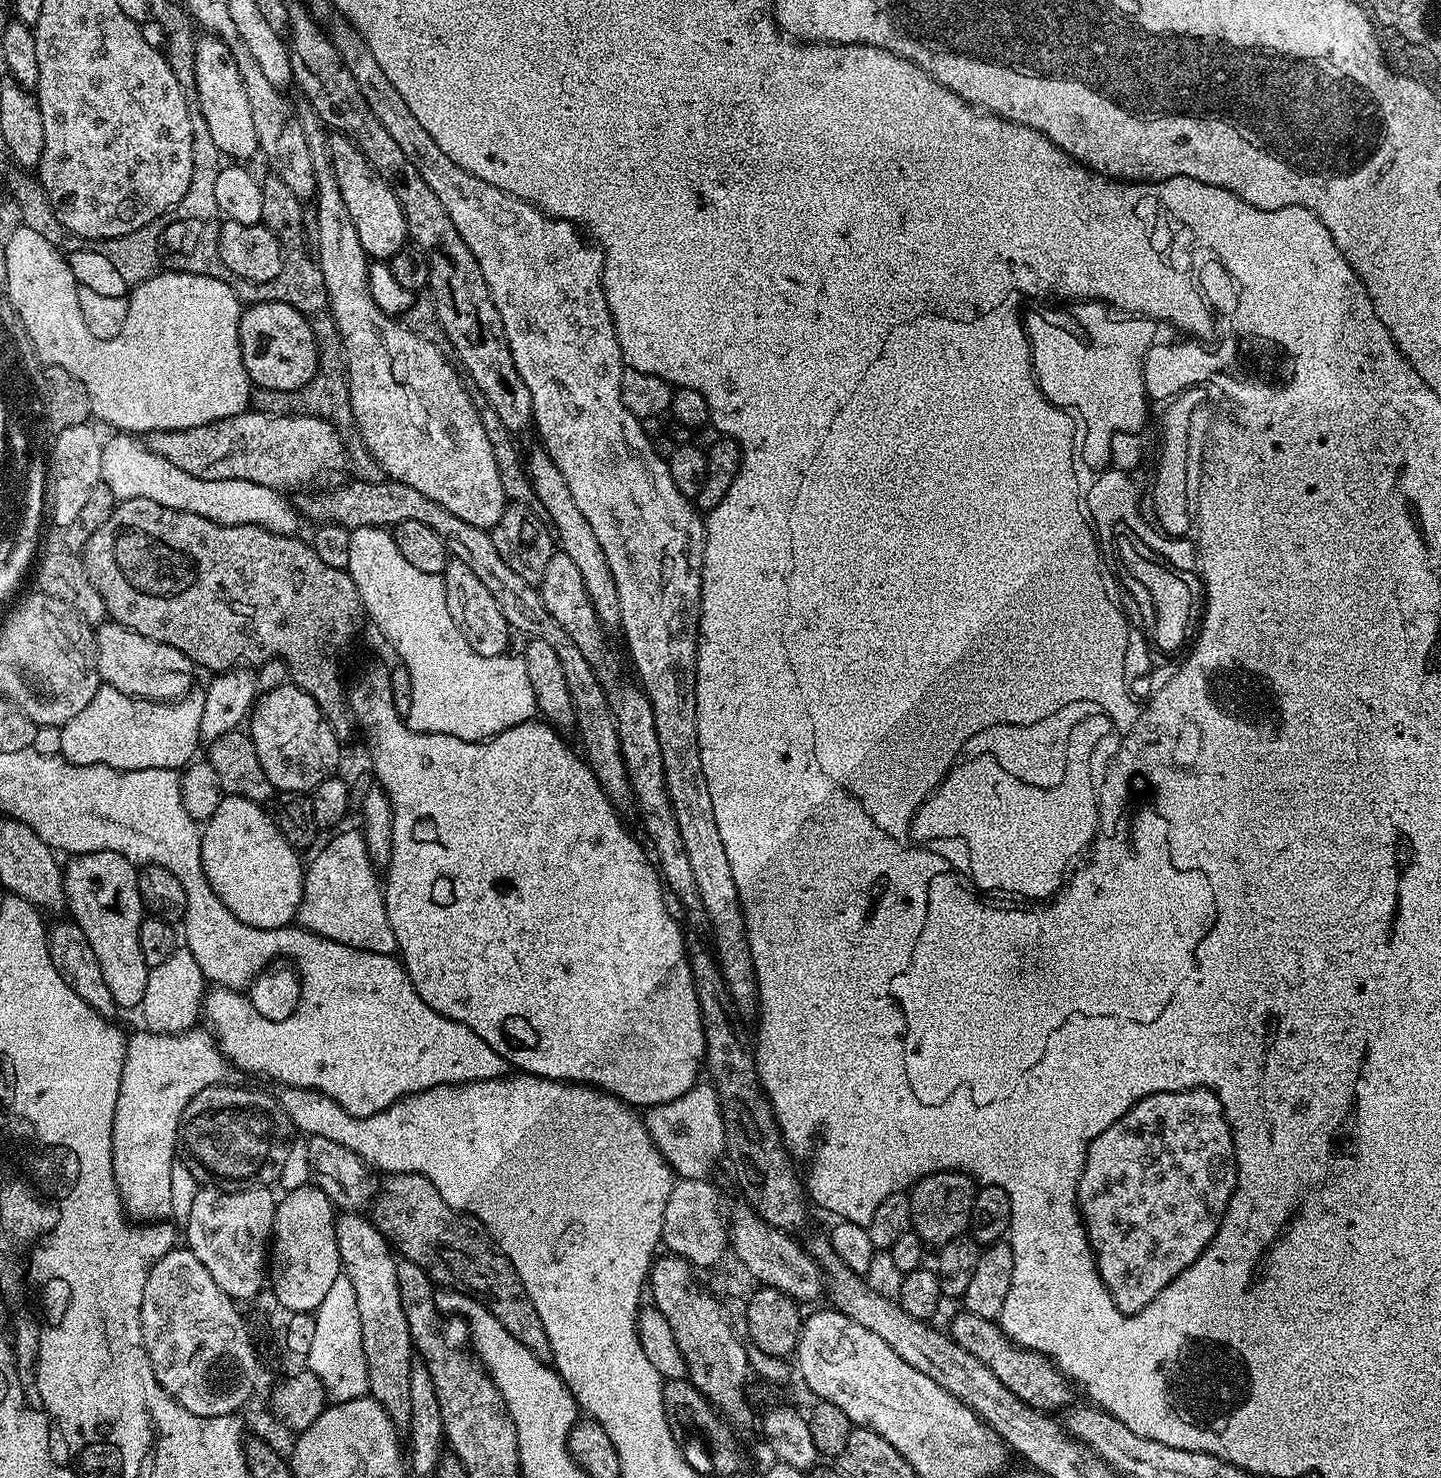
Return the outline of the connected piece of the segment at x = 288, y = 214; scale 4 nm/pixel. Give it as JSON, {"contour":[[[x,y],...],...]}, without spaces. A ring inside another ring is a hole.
{"contour":[[[291,194],[284,196],[265,195],[263,225],[269,228],[280,239],[284,247],[284,265],[278,278],[270,278],[270,282],[250,282],[238,278],[226,262],[218,254],[218,234],[220,224],[209,222],[201,224],[195,229],[194,235],[184,247],[173,251],[167,257],[166,264],[173,272],[186,274],[202,274],[210,278],[218,278],[234,290],[236,297],[245,305],[277,300],[294,306],[310,322],[313,328],[316,324],[336,324],[332,317],[332,306],[328,302],[326,278],[322,278],[322,266],[318,254],[318,222],[316,221],[315,207],[309,201],[302,200]],[[197,231],[197,232],[196,232]]]}

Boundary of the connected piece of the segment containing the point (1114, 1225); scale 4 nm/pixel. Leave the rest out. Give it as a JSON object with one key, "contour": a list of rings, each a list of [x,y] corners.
{"contour":[[[1206,1088],[1156,1092],[1142,1098],[1125,1116],[1118,1118],[1110,1130],[1102,1130],[1086,1154],[1076,1205],[1080,1208],[1088,1244],[1096,1260],[1096,1275],[1102,1278],[1112,1305],[1122,1316],[1133,1316],[1146,1310],[1146,1306],[1150,1306],[1150,1302],[1154,1302],[1154,1298],[1158,1298],[1158,1294],[1162,1294],[1162,1290],[1166,1290],[1182,1270],[1190,1267],[1206,1246],[1210,1246],[1224,1217],[1206,1218],[1206,1214],[1198,1214],[1198,1200],[1166,1196],[1166,1148],[1172,1148],[1172,1142],[1224,1142],[1224,1160],[1236,1164],[1232,1127],[1216,1095]]]}

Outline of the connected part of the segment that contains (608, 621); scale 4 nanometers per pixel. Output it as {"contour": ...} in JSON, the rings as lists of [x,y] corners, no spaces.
{"contour":[[[543,450],[532,452],[529,456],[527,453],[526,467],[534,494],[538,494],[538,502],[543,515],[547,517],[554,529],[559,551],[570,554],[570,559],[577,564],[578,570],[582,573],[582,580],[586,582],[586,592],[590,594],[590,602],[594,606],[601,624],[605,626],[619,625],[618,586],[614,586],[614,574],[610,574],[610,565],[606,563],[606,554],[598,543],[598,538],[594,538],[594,530],[590,530],[590,522],[586,522],[582,510],[578,510],[578,505],[574,503],[570,489],[566,487],[566,478],[562,478],[562,470],[558,470],[558,466],[554,466],[554,462]]]}

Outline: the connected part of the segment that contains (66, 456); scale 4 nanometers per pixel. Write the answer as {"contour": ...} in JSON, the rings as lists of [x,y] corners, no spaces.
{"contour":[[[69,430],[60,433],[53,444],[47,463],[45,513],[48,520],[63,530],[77,520],[92,488],[101,481],[103,439],[92,430]]]}

